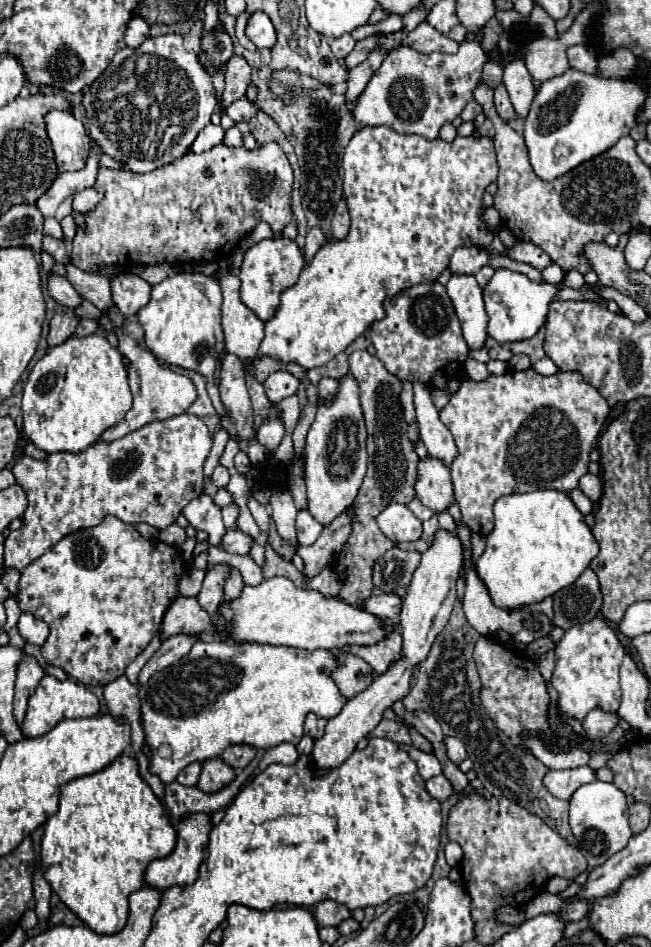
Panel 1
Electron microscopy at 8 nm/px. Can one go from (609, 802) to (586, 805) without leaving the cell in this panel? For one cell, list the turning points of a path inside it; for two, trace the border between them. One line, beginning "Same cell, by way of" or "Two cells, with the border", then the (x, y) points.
Same cell, by way of (597, 809)

